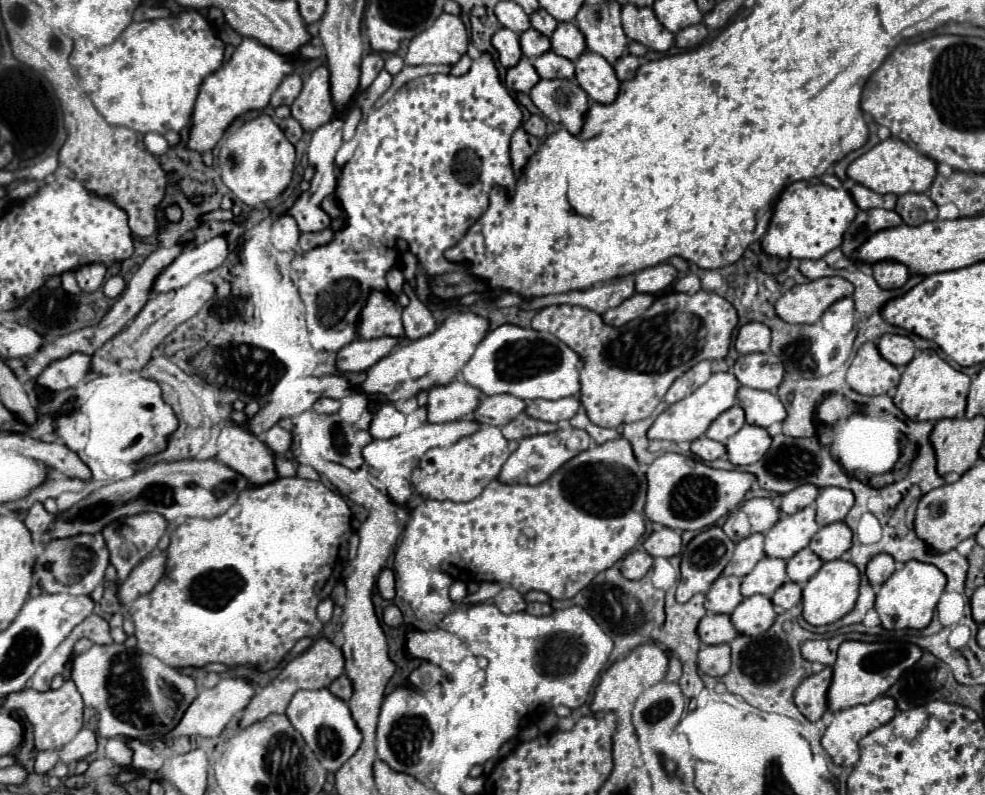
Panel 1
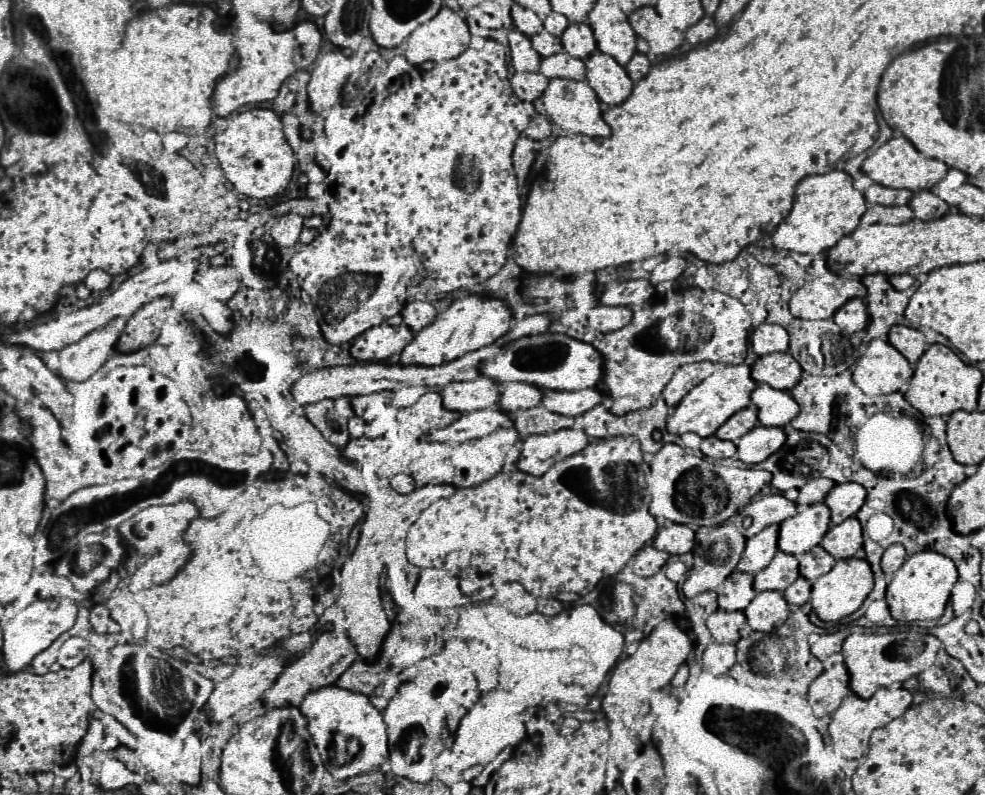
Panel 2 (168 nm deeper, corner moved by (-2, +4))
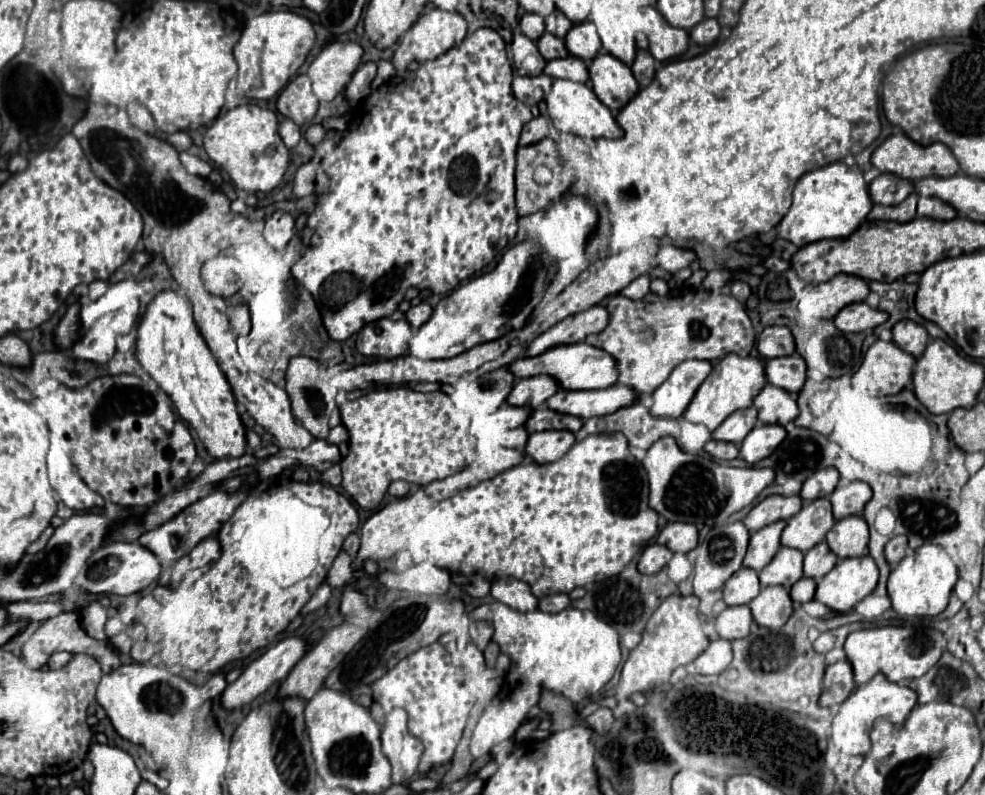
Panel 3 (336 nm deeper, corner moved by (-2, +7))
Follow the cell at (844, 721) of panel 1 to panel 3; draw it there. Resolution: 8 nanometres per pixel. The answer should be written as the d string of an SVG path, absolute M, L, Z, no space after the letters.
M882 674L874 676L870 682L858 686L856 692L852 692L842 704L840 710L834 716L832 722L832 738L836 742L836 746L844 752L844 754L868 754L870 750L870 730L876 718L888 718L894 724L902 724L906 720L906 716L910 714L912 706L916 704L916 692L910 690L908 686L900 686L894 682L888 682Z

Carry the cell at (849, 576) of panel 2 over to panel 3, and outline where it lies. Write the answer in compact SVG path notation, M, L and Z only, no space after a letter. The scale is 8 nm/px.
M870 556L844 558L816 584L814 600L834 612L848 612L878 584L878 568Z

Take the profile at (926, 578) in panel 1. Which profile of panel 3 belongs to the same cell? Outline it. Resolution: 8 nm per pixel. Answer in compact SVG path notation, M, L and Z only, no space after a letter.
M924 544L914 552L906 554L904 560L890 572L888 596L892 608L900 616L938 616L950 598L950 592L958 580L958 568L948 554L934 544Z

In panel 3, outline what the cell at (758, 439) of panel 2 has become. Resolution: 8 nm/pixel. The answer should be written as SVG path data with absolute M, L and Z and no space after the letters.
M756 424L754 430L750 430L750 434L742 440L740 456L748 464L754 464L754 462L770 456L784 438L786 438L786 430L782 426Z

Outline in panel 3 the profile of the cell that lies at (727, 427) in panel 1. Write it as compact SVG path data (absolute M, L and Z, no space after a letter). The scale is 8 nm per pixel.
M754 408L736 410L712 432L712 438L740 444L754 426L756 426L756 410Z

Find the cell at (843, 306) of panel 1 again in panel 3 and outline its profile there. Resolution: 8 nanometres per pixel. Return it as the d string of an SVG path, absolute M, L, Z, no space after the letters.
M854 302L836 314L834 324L842 332L864 332L864 330L872 330L884 324L886 320L888 320L886 312L878 308L870 308L864 302Z

